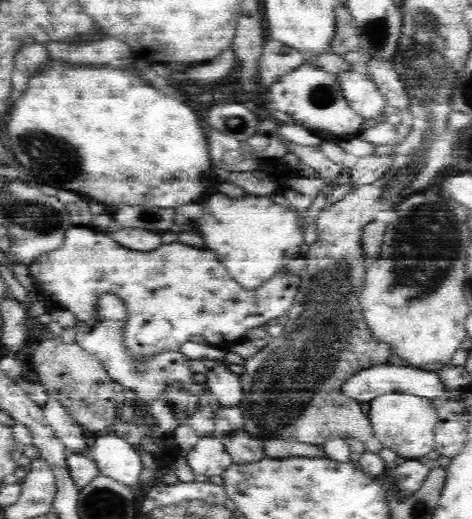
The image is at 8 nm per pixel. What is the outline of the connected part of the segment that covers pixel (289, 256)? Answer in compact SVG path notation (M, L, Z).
M209 195L201 201L203 215L193 223L206 248L214 251L229 275L245 289L257 289L270 277L284 270L289 261L300 256L304 229L299 225L302 213L293 206L284 207L261 196L230 199L227 195Z

